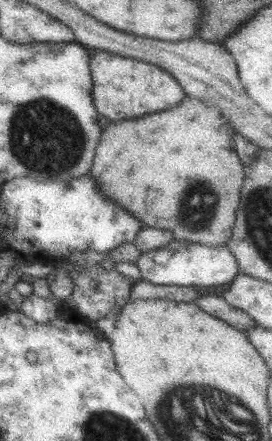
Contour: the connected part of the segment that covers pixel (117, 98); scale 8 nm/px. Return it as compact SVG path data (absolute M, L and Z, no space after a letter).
M100 50L92 56L89 64L92 80L92 98L98 114L103 120L128 120L141 116L172 109L186 97L179 82L164 69L142 62L136 58L128 58L121 54L112 54Z

